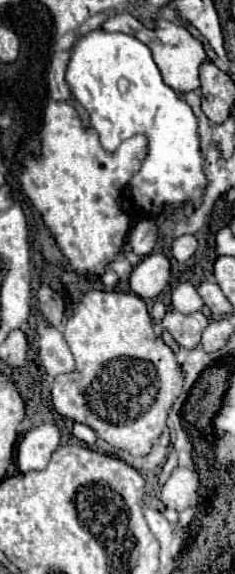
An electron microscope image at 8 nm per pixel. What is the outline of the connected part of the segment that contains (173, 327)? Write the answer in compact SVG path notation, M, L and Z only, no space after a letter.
M168 311L162 319L162 327L178 341L180 347L184 349L194 349L200 343L200 335L204 327L208 325L208 319L198 311L198 313L178 313L178 311Z

